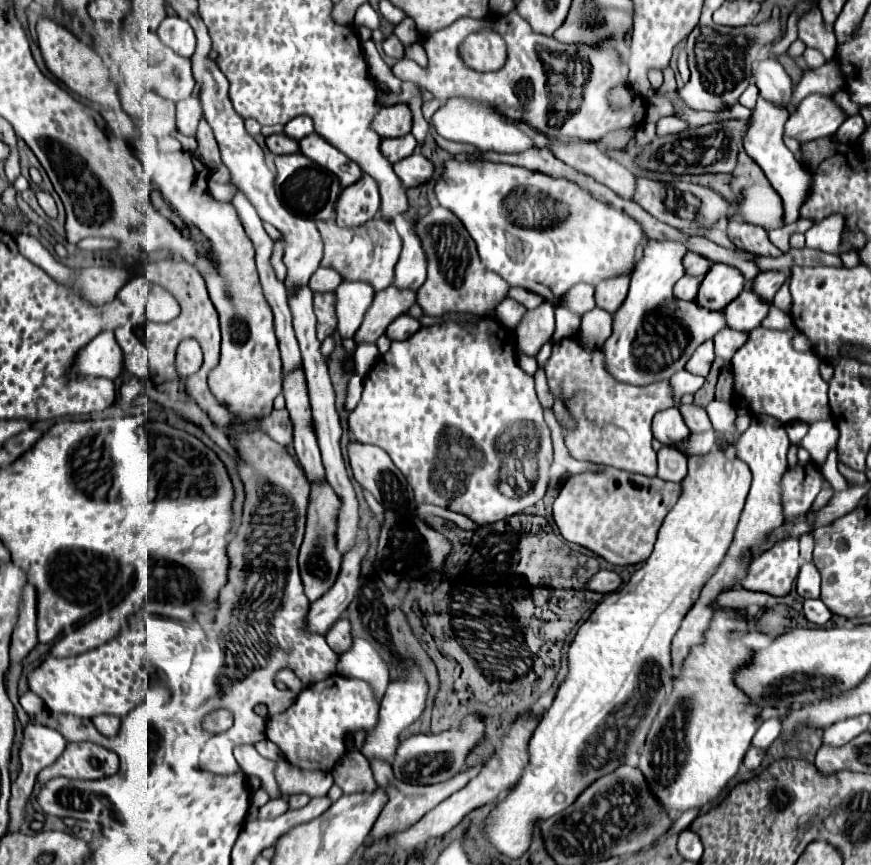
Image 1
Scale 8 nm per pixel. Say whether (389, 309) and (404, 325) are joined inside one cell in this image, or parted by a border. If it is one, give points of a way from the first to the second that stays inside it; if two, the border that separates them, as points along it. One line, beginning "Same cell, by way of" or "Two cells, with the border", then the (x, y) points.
Two cells, with the border (386, 334), (388, 325), (396, 317), (408, 313)

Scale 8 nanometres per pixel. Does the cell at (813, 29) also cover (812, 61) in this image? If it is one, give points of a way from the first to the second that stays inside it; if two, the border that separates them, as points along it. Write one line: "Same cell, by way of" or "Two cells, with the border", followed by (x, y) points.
Two cells, with the border (807, 48), (817, 49), (818, 51), (820, 51), (820, 53), (822, 53), (822, 55), (824, 55), (824, 57), (826, 57), (829, 60)

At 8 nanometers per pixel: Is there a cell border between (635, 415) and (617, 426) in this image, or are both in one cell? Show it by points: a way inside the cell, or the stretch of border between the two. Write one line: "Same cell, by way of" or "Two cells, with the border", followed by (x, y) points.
Same cell, by way of (626, 416)

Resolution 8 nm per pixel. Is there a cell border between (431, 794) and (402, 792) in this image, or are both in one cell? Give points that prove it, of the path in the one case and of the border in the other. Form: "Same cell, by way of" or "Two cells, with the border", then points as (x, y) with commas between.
Same cell, by way of (417, 791)

